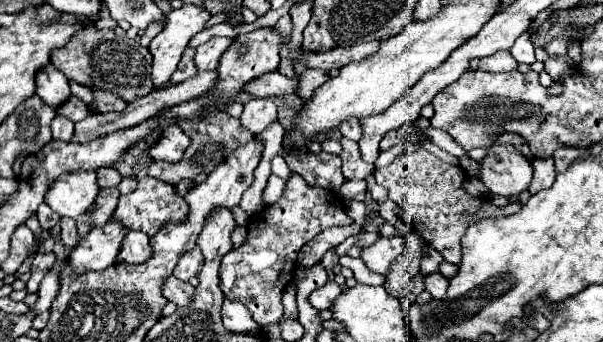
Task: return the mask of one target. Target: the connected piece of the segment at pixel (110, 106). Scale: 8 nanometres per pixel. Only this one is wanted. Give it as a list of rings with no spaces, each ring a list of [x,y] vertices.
[[[94,89],[94,101],[96,101],[96,107],[98,107],[100,113],[126,109],[126,101],[122,101],[120,97],[114,97],[112,93],[102,93],[98,89]]]

